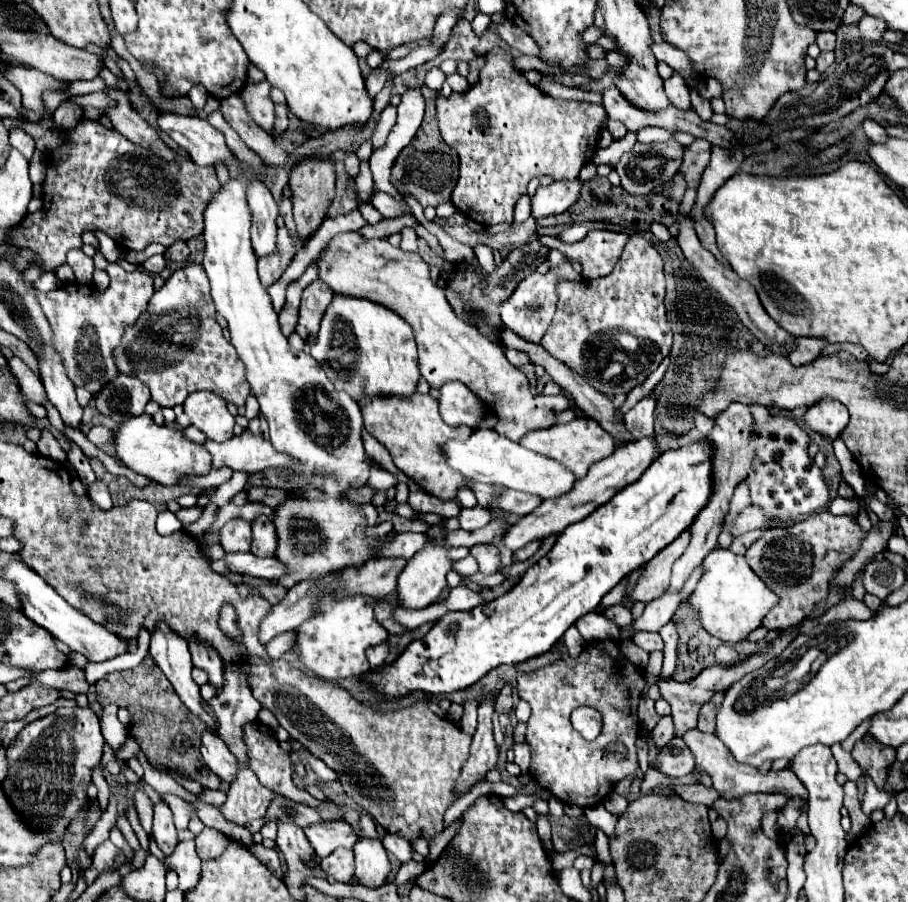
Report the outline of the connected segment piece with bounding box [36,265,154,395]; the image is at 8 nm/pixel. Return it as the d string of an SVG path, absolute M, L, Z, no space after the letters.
M108 265L110 287L98 291L92 285L62 285L50 293L36 291L36 299L50 323L54 333L52 347L64 363L68 379L74 387L84 387L92 395L104 387L108 379L118 375L114 363L114 349L120 345L124 329L138 321L146 311L148 299L152 297L152 277L146 271L128 273L120 265Z

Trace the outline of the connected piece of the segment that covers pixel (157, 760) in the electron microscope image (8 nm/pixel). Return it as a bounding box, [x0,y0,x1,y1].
[96,665,220,789]

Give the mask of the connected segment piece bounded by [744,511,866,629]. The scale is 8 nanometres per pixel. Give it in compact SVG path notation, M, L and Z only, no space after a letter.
M830 511L816 513L804 521L786 527L772 527L746 551L744 559L750 569L780 597L778 605L764 617L766 629L788 629L806 619L814 605L828 595L830 579L838 567L850 559L864 541L866 533L854 517L832 515Z

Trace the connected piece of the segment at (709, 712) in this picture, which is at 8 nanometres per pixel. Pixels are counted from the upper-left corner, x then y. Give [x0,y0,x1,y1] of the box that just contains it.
[698,693,725,733]

